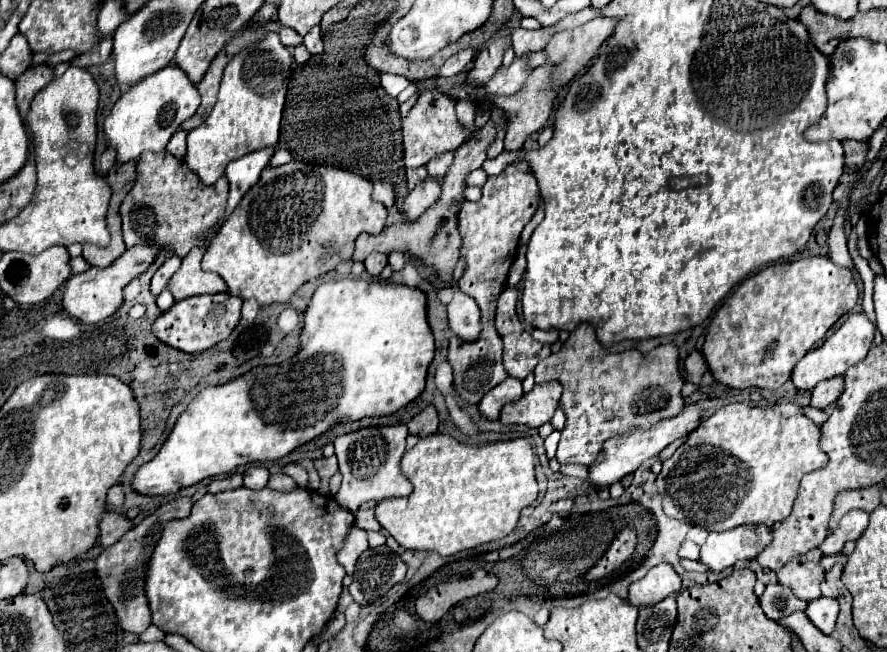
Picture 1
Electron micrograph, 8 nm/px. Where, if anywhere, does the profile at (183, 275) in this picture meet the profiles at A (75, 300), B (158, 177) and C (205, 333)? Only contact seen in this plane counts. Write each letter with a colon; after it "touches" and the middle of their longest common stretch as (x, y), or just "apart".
A: apart
B: touches (192, 248)
C: touches (201, 294)

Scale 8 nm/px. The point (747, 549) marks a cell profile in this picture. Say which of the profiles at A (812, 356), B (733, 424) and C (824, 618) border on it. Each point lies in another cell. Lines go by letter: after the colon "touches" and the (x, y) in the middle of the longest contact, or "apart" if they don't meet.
A: apart
B: touches (743, 524)
C: apart

